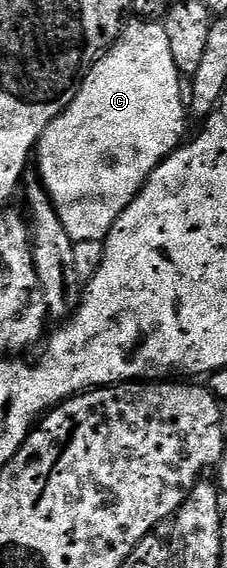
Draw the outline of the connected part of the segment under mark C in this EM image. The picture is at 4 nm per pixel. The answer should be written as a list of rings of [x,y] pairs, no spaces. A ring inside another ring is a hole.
[[[157,20],[130,21],[117,41],[88,67],[76,87],[75,100],[43,132],[35,151],[39,181],[74,242],[105,239],[117,217],[135,200],[150,172],[182,145],[187,106],[183,94],[181,98],[181,82],[183,75],[177,71],[175,56],[171,56],[164,25]]]

